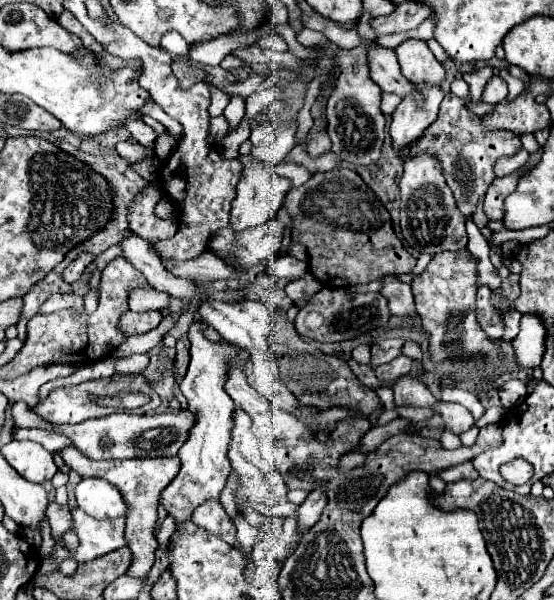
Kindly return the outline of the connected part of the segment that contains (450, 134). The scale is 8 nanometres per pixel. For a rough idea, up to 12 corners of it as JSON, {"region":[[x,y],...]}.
{"region":[[447,93],[409,159],[431,153],[465,219],[521,149]]}

